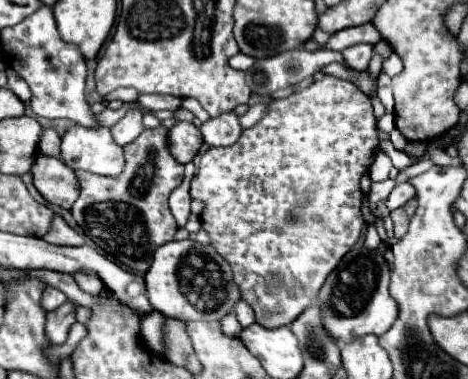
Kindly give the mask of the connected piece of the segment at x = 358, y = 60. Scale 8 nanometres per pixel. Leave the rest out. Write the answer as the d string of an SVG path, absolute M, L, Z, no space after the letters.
M357 44L357 46L345 48L341 54L343 54L343 60L347 66L351 66L355 70L367 70L371 54L373 54L373 46L371 44Z

